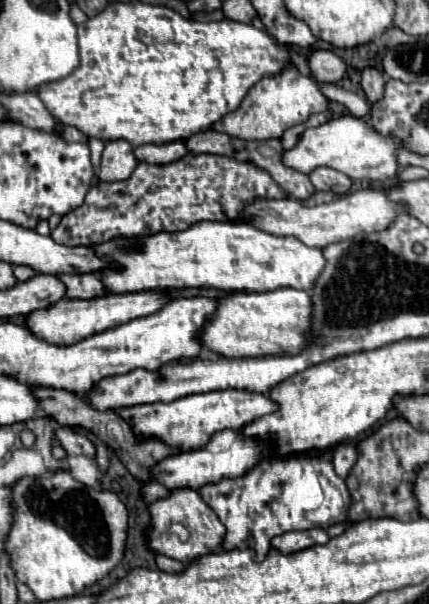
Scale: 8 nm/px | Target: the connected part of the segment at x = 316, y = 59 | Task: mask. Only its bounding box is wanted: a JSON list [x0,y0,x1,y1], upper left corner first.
[309,50,345,82]

